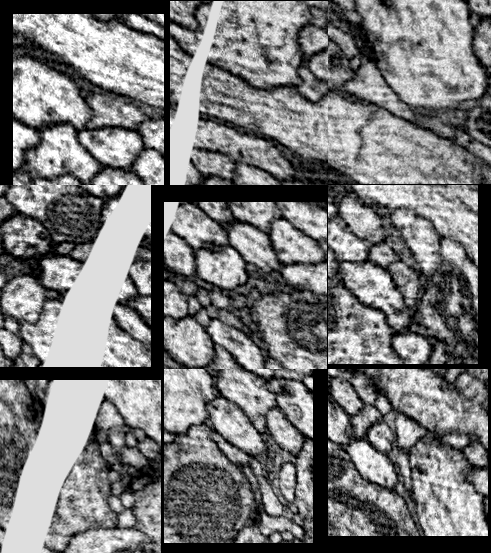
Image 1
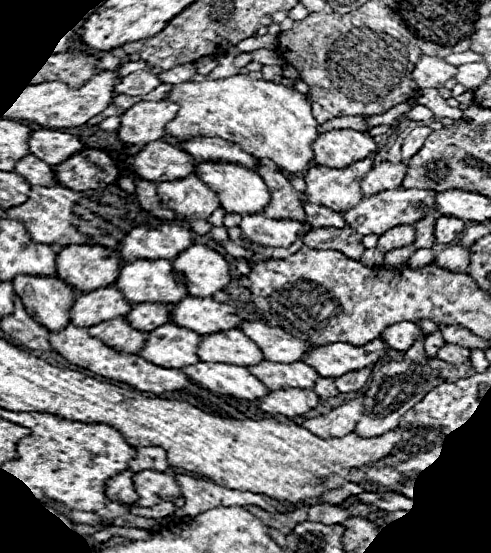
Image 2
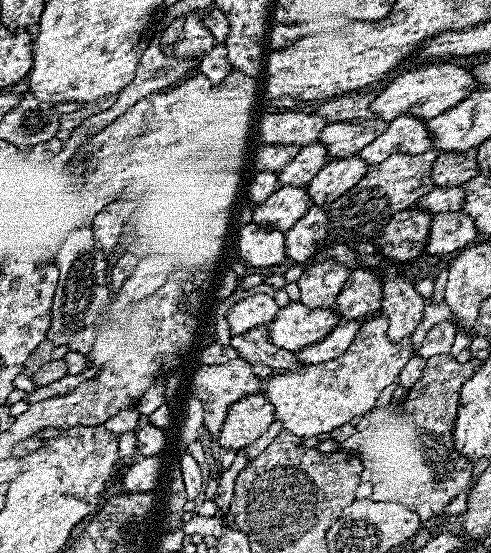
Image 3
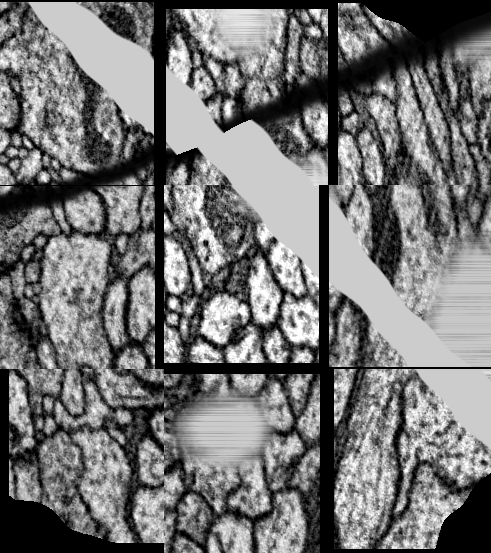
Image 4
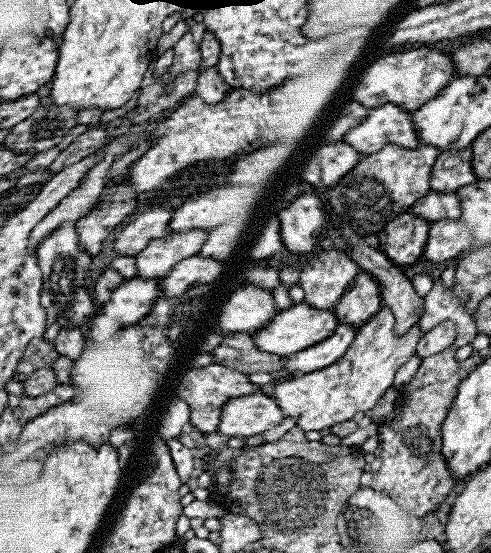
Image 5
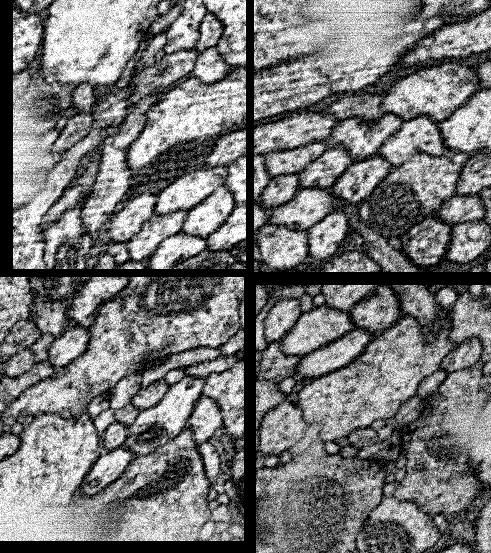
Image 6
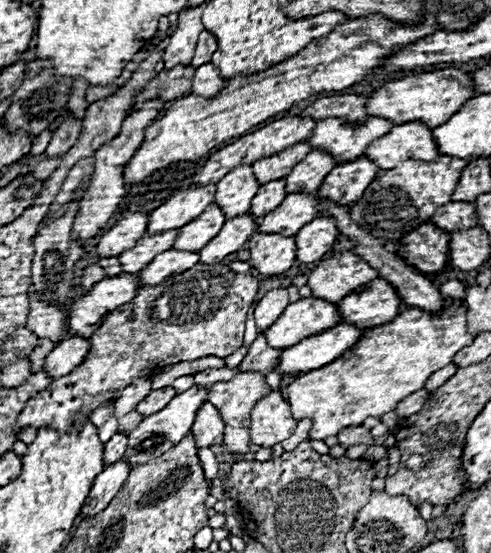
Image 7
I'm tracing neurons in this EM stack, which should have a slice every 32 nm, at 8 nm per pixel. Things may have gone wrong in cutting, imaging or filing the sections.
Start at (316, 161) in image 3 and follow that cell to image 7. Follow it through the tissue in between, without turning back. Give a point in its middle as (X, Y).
(306, 178)

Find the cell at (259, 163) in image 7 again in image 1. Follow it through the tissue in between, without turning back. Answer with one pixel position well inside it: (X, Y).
(213, 164)

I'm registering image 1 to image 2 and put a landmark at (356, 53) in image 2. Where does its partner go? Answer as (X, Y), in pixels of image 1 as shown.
(189, 506)

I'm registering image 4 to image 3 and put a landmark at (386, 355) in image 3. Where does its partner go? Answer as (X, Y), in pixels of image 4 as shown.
(75, 351)

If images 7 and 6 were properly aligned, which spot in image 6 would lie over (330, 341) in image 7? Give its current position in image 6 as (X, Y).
(341, 348)

